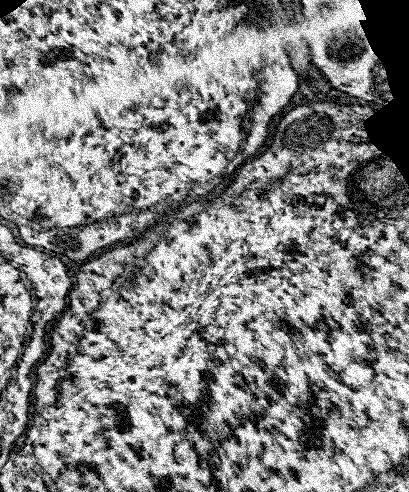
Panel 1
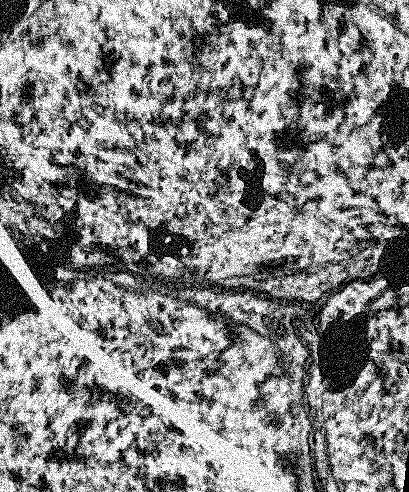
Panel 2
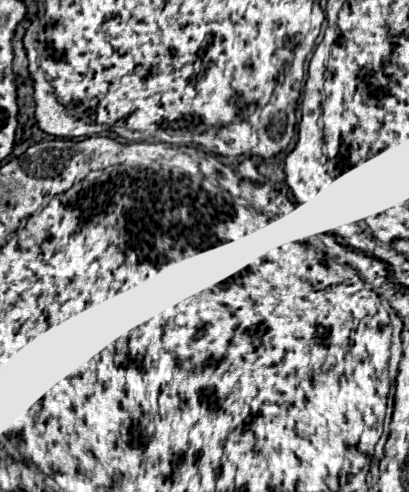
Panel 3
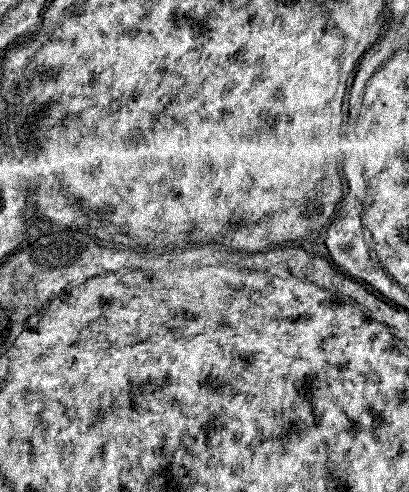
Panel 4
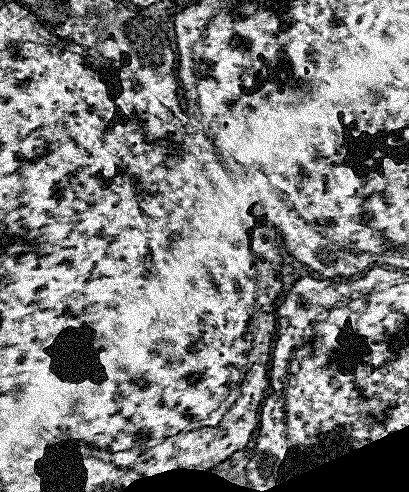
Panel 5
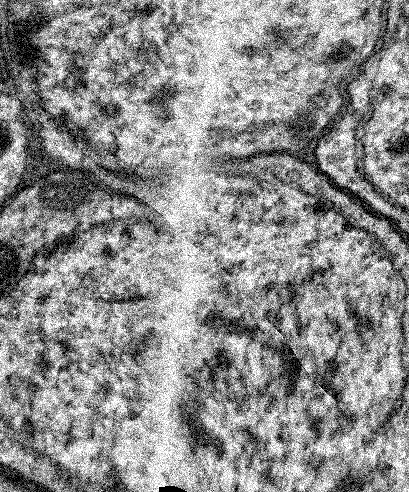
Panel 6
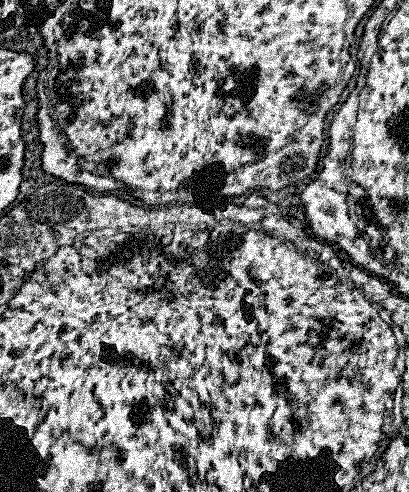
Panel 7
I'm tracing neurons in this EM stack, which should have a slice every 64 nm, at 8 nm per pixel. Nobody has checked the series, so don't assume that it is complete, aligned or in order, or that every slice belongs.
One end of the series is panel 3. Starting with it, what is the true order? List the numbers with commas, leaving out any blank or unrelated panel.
3, 7, 5, 4, 6, 1, 2

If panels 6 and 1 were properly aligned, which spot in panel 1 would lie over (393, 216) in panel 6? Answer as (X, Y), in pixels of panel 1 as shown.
(29, 366)

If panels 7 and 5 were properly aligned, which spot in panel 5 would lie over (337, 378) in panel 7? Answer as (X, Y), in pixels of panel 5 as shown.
(154, 377)

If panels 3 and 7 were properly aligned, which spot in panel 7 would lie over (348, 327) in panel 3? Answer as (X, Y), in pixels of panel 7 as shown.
(346, 337)

